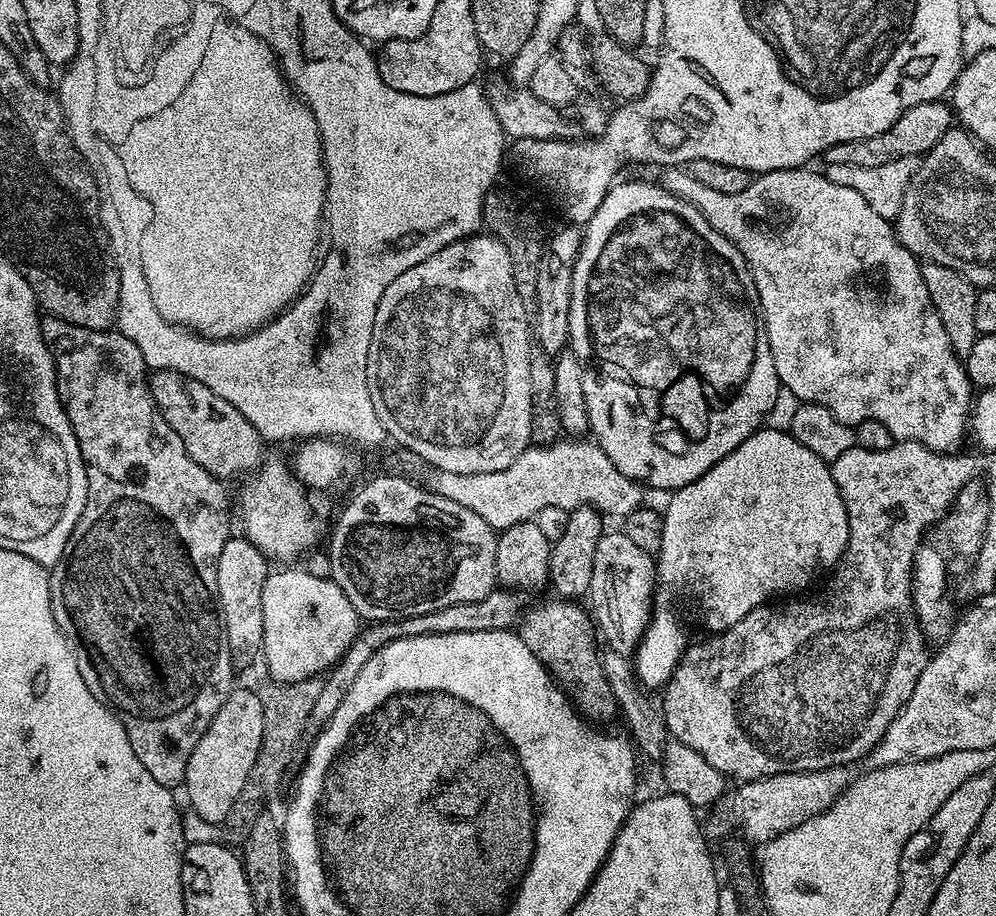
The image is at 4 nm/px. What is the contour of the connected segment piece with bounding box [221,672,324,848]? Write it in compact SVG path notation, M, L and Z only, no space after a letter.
M261 672L257 676L254 689L262 700L264 708L262 745L259 746L254 767L250 770L249 777L246 778L246 785L242 788L241 794L235 799L234 806L230 808L230 813L221 824L226 844L236 848L241 847L246 838L250 836L254 822L260 815L263 815L264 806L277 796L302 732L309 725L310 709L314 706L315 699L318 698L323 684L319 677L303 679L302 682L278 684L270 682L267 673Z

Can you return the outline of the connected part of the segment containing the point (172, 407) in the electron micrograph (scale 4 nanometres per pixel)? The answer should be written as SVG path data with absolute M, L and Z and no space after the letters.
M162 370L151 373L150 387L160 413L166 422L170 422L170 430L182 438L186 454L190 454L198 466L205 468L217 480L228 482L231 476L244 471L247 473L265 459L266 444L260 439L258 430L250 426L250 422L246 422L246 418L242 418L226 398L218 398L218 394L202 386L202 382L194 382L194 378L186 378L186 374L178 374L174 370Z

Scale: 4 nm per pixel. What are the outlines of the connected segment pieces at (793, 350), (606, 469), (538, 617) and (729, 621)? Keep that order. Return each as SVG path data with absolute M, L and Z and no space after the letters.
M664 166L659 169L660 172L654 176L655 183L664 188L670 194L674 194L680 200L690 202L690 206L694 206L706 218L706 222L710 222L710 226L714 226L714 230L718 230L718 234L725 236L734 247L742 253L744 260L748 264L750 274L754 278L754 286L758 290L758 298L760 299L760 312L764 316L764 325L766 326L766 338L770 342L770 354L774 358L774 370L778 374L781 385L790 390L794 390L801 402L809 404L824 404L826 410L830 410L830 414L834 414L834 418L838 418L838 422L843 424L851 424L853 426L860 424L864 420L877 420L886 426L886 430L890 430L893 441L899 442L909 440L910 442L918 442L922 446L926 446L935 452L946 452L956 454L961 451L960 443L963 442L964 436L969 435L969 413L972 410L974 399L974 385L968 372L964 368L964 360L956 355L954 349L950 346L950 338L946 338L946 330L942 326L942 318L938 318L938 310L934 310L934 302L930 302L930 290L926 290L926 282L922 282L922 270L920 269L921 261L917 257L910 254L910 250L906 250L906 246L900 244L900 240L896 237L895 227L886 218L882 218L882 214L877 214L865 200L862 199L862 194L850 190L846 186L838 186L838 182L830 182L827 175L816 172L807 172L809 169L804 166L795 168L783 168L782 170L774 170L773 172L761 172L750 182L750 186L746 190L742 190L742 194L718 194L718 190L710 190L710 186L702 186L702 182L695 181L690 178L687 167L684 166Z
M561 438L551 446L529 446L523 454L514 458L506 470L494 470L486 474L450 474L439 470L433 471L431 491L436 492L442 498L448 498L450 502L458 502L458 506L466 506L466 510L474 510L482 522L486 522L493 530L503 530L514 526L523 520L535 518L538 510L546 510L546 506L558 506L559 508L594 508L605 517L617 516L623 518L629 516L635 508L641 507L641 485L635 480L626 478L610 458L595 442L589 442L584 438Z
M551 598L545 604L536 604L529 610L518 624L518 635L526 646L544 664L564 690L564 695L572 702L572 707L589 722L608 720L616 716L618 709L614 694L610 690L601 664L601 653L596 650L598 636L594 631L594 621L587 611L579 608L579 603L568 598Z
M766 426L761 427L759 432L756 432L750 438L746 438L746 442L742 442L742 446L738 446L730 455L722 458L710 470L706 470L706 474L702 474L702 478L675 489L669 496L672 497L668 500L668 509L663 509L662 512L664 517L662 546L655 557L656 579L662 590L655 593L652 618L648 622L648 629L640 640L639 648L634 653L635 678L648 690L651 690L650 688L656 688L656 690L663 689L672 676L672 672L676 669L676 663L680 661L680 655L684 653L686 647L684 628L680 625L680 616L676 613L675 606L672 605L680 595L692 595L700 603L700 608L704 611L704 624L708 627L707 631L709 633L724 632L730 626L742 622L742 618L746 618L746 614L750 614L750 610L769 603L773 598L784 598L789 594L799 593L796 592L799 588L806 587L815 578L816 571L820 568L820 563L824 563L828 570L835 569L836 564L846 550L846 542L848 541L846 506L842 502L842 494L838 494L838 486L832 477L831 467L825 460L818 458L818 454L813 454L812 451L806 450L806 446L802 446L802 442L794 439L791 431L779 432L778 430L770 430Z

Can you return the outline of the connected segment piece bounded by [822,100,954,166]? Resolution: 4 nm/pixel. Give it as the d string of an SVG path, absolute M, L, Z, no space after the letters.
M931 100L918 106L910 106L890 126L890 130L882 130L882 134L874 134L874 138L858 138L850 142L838 142L823 153L825 165L841 164L842 166L886 166L886 162L898 162L898 158L916 160L929 152L939 142L948 129L953 127L954 113L947 103Z

